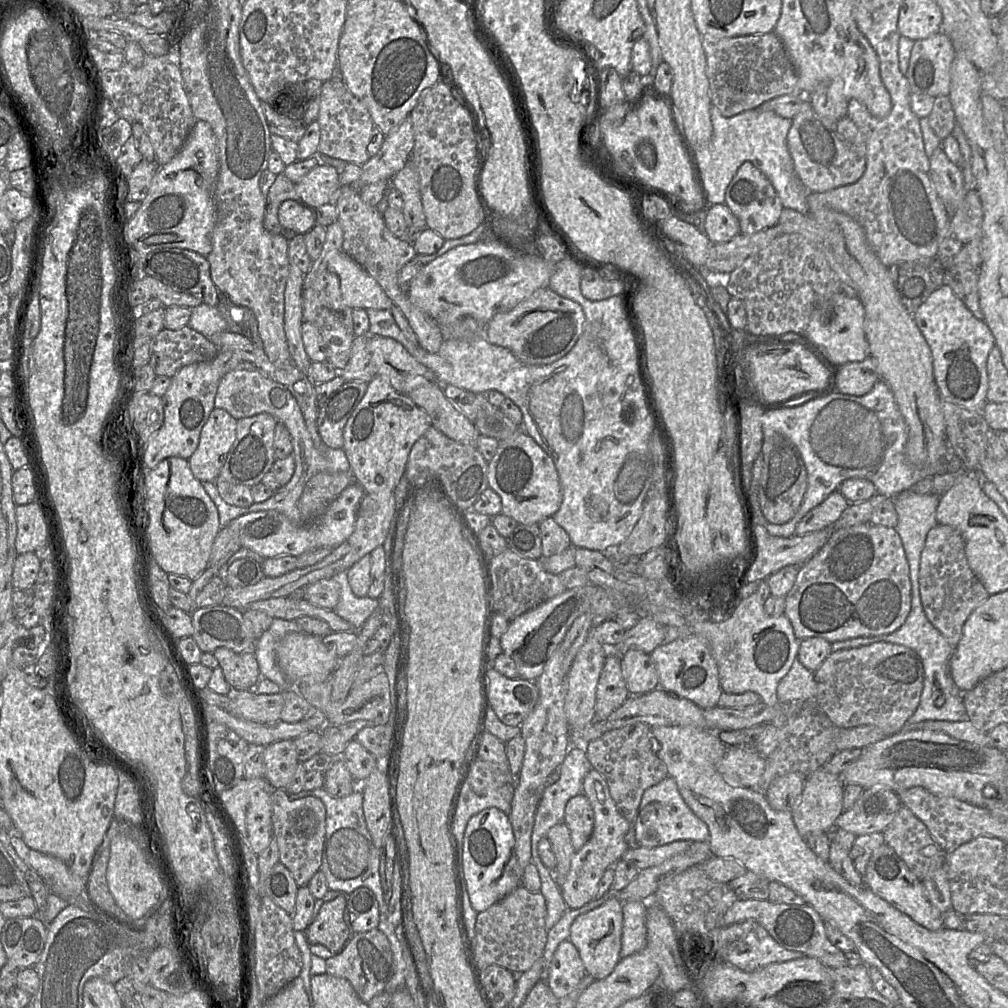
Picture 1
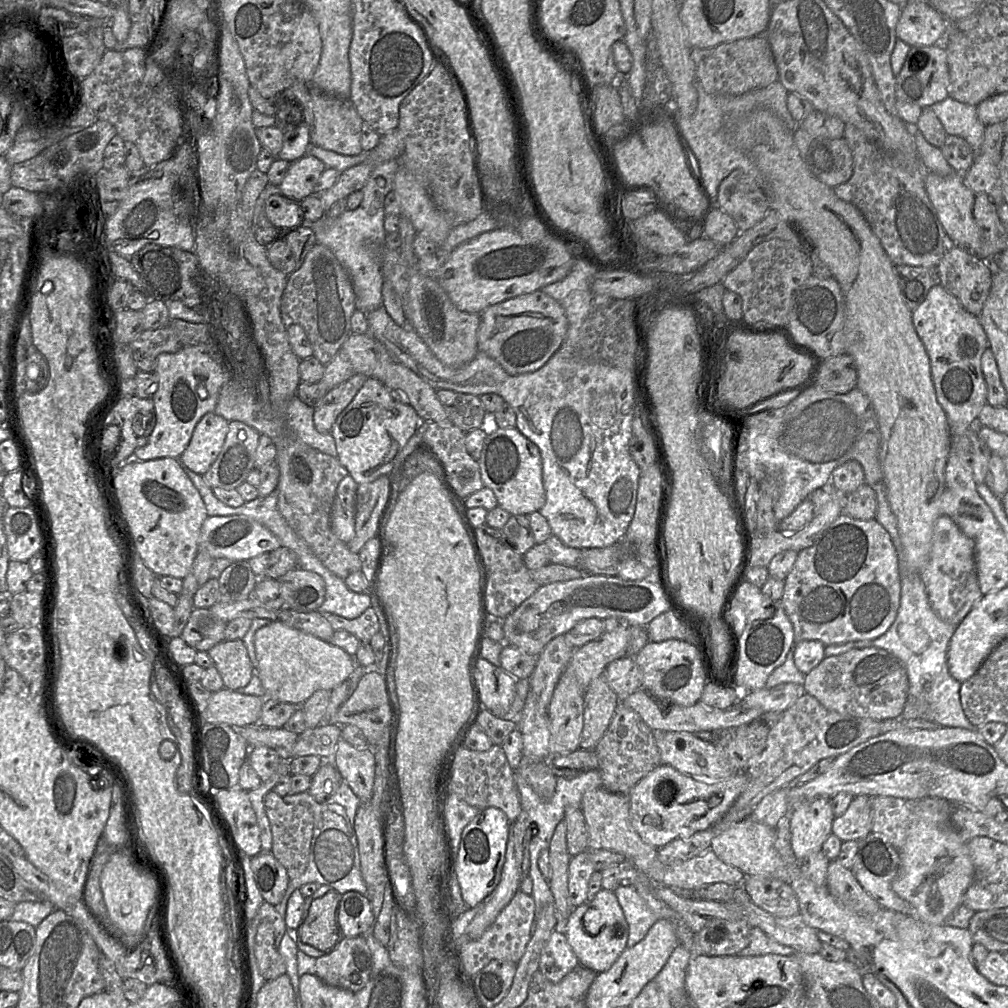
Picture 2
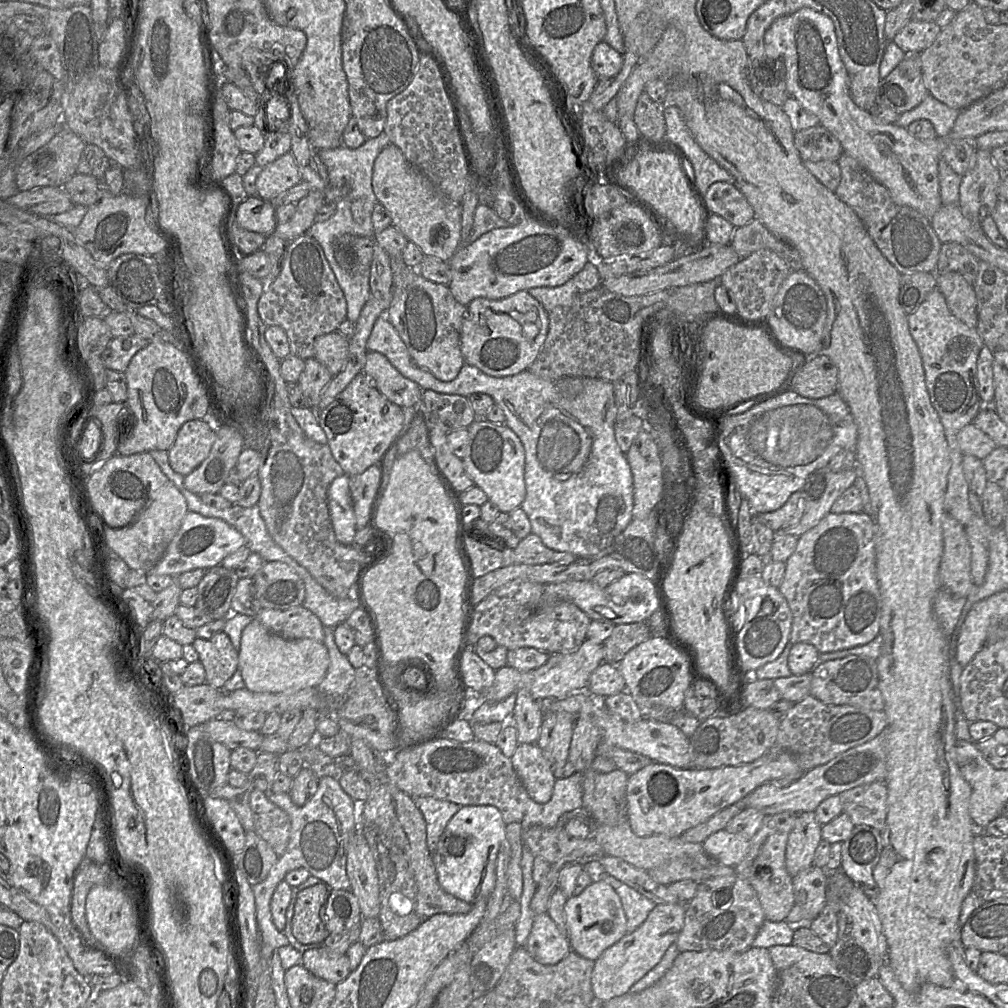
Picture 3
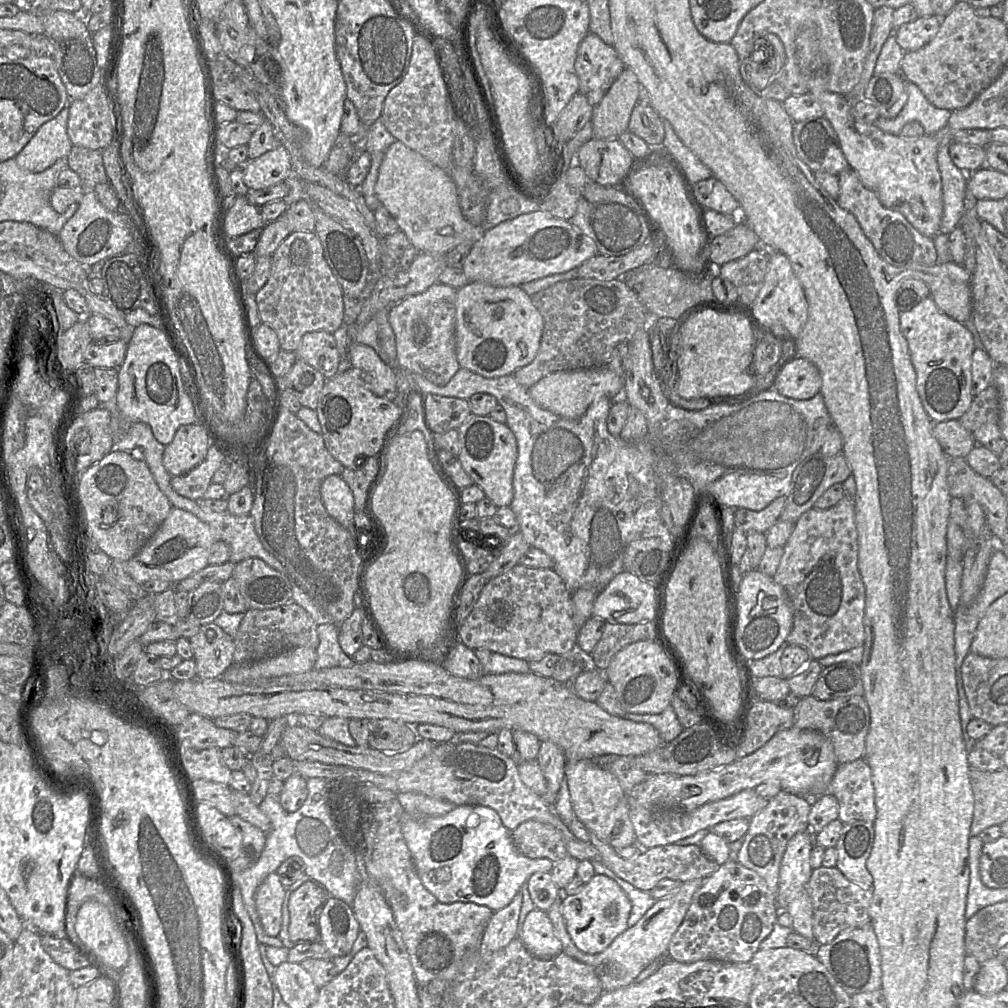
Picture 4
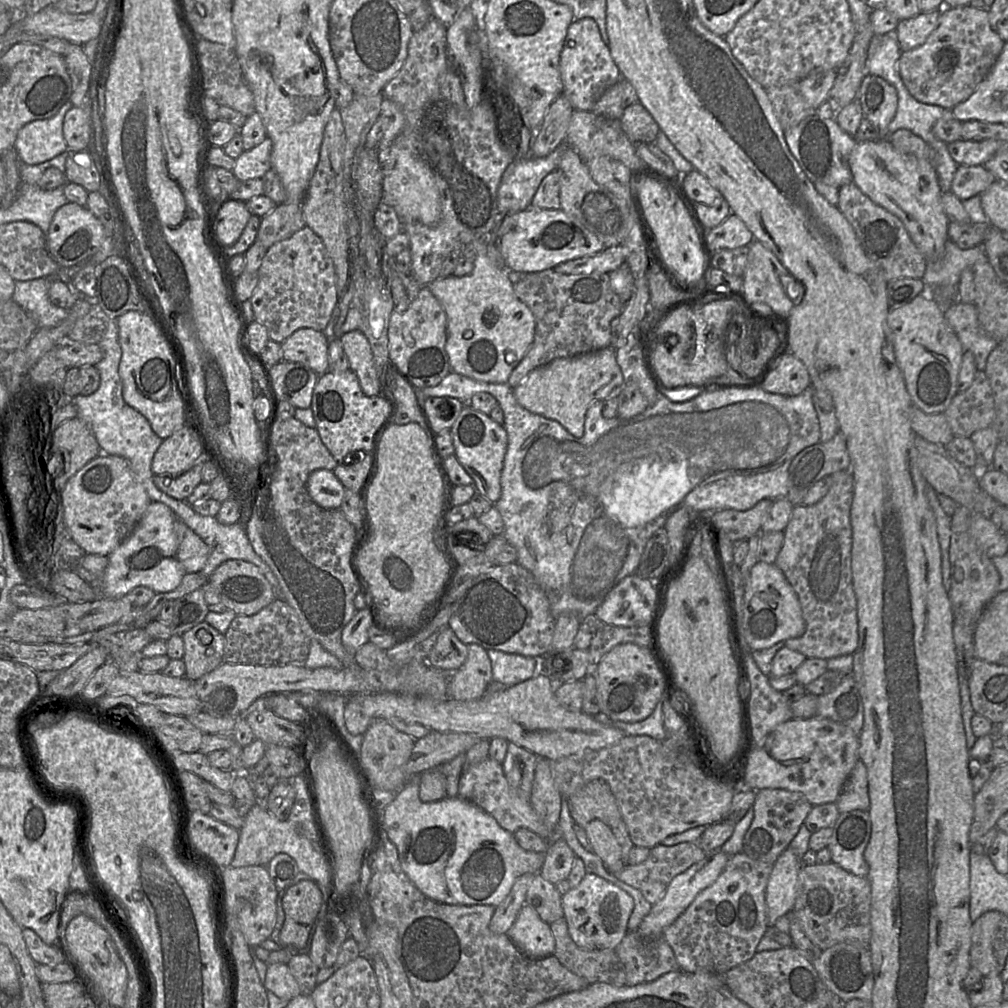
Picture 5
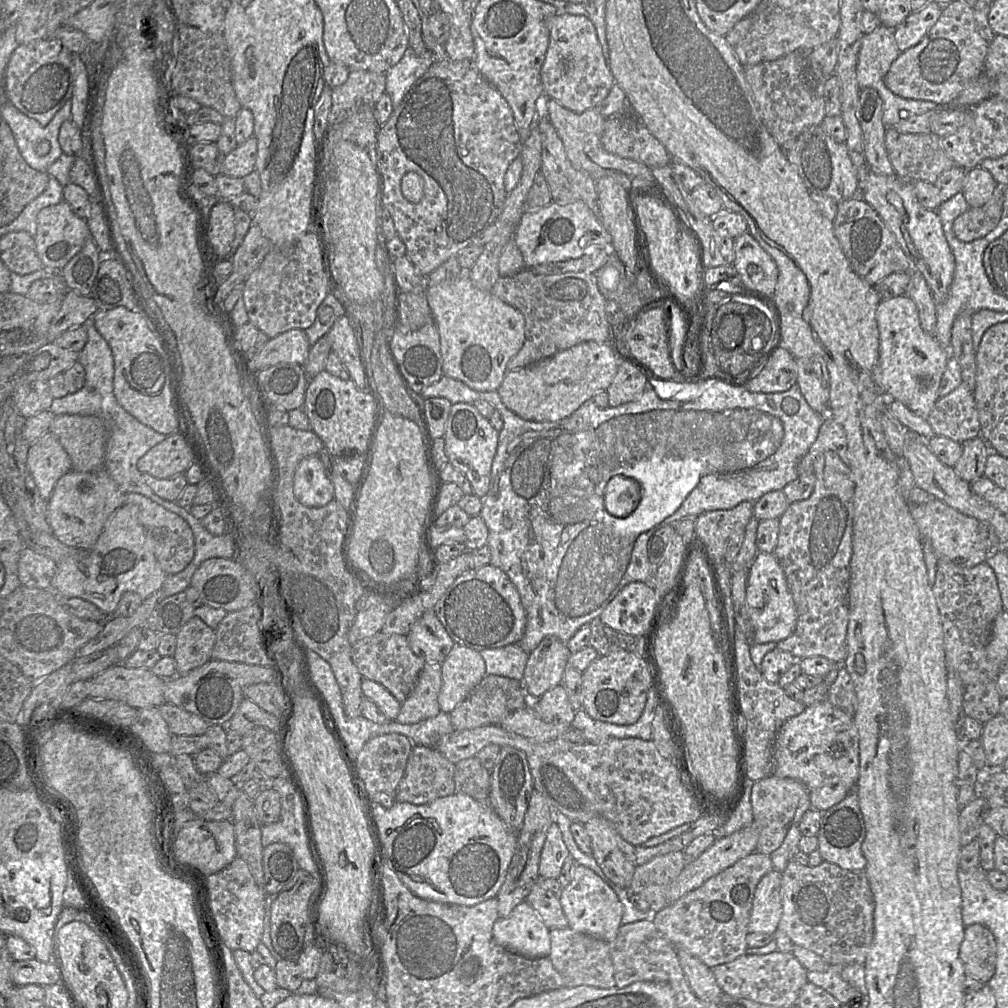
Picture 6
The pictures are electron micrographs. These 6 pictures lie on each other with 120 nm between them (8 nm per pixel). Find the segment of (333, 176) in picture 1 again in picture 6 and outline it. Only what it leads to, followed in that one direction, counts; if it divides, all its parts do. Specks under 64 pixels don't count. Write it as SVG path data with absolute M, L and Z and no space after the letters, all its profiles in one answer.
M254 136L225 155L221 173L231 178L243 178L255 170L257 140Z

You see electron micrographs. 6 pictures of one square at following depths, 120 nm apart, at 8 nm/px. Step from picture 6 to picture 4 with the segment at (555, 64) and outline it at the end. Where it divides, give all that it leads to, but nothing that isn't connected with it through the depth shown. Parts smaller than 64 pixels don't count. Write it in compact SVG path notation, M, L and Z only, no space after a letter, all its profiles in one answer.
M592 32L580 43L574 66L579 80L578 93L585 95L592 106L601 101L625 69L616 49Z

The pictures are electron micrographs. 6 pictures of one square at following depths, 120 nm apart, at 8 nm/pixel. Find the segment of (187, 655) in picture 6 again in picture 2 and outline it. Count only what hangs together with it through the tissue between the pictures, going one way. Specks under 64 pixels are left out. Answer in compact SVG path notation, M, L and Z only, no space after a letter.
M224 640L208 650L218 670L224 688L238 690L245 687L253 675L253 666L242 640Z

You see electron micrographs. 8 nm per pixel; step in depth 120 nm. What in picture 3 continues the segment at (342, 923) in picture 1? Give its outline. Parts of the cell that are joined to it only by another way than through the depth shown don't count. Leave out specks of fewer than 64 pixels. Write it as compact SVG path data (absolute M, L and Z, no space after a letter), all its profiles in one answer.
M325 883L306 887L297 893L292 918L292 933L303 945L323 943L329 936L320 910L332 889Z

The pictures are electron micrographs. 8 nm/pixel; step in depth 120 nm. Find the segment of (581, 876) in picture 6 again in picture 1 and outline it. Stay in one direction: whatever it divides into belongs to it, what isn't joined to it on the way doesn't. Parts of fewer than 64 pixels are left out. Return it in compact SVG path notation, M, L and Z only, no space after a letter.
M612 896L603 905L579 915L573 921L569 941L579 952L587 974L594 980L602 980L608 977L621 960L622 932L622 902L617 896Z

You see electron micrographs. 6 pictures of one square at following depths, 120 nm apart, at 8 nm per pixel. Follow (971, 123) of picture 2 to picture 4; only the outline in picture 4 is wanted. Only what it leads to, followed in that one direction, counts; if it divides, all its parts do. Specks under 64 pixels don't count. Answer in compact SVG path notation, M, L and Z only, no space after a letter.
M905 79L905 85L908 99L900 113L893 119L880 117L872 124L892 135L899 135L903 126L912 121L921 124L925 135L936 135L947 127L952 112L932 105L912 82Z

